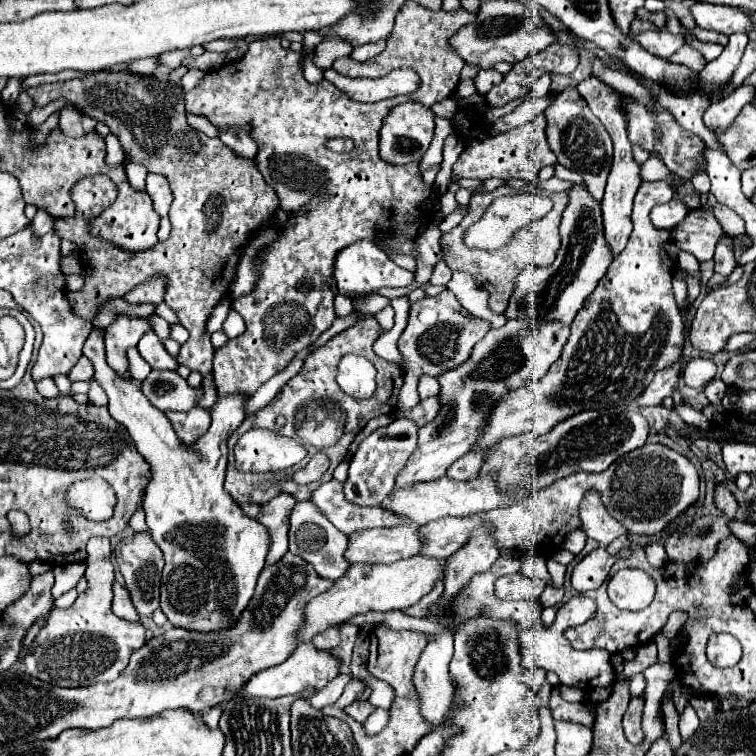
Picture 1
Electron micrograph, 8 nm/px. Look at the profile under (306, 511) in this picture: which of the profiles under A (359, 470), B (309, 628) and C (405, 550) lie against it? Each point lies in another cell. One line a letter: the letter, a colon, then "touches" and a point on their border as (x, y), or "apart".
A: apart
B: touches (343, 574)
C: touches (343, 552)

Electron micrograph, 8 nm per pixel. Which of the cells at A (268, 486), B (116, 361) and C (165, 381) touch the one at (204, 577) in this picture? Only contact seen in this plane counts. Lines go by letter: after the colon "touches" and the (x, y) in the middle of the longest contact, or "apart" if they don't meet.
A: touches (226, 489)
B: touches (106, 359)
C: touches (148, 398)

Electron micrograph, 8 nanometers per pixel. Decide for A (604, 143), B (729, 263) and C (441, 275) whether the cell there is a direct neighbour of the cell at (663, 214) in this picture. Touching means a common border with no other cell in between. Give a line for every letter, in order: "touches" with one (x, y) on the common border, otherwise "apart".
A: apart
B: apart
C: apart

